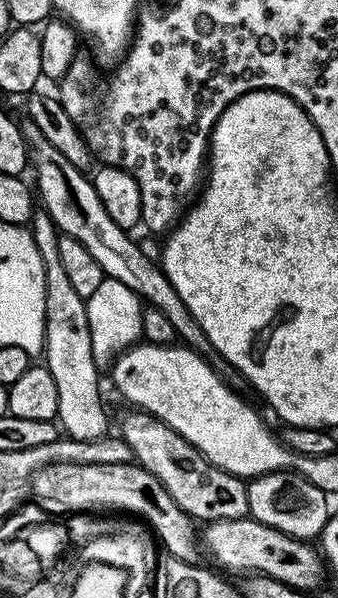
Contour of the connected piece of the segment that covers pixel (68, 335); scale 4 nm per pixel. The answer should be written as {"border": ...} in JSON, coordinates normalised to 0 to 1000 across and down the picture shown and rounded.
{"border":[[[136,351],[107,353],[95,361],[86,386],[109,418],[121,425],[121,438],[133,445],[133,612],[145,625],[157,625],[157,640],[169,644],[169,709],[207,734],[216,736],[302,736],[320,727],[317,689],[305,684],[305,669],[293,664],[296,610],[275,599],[275,572],[269,570],[269,547],[257,523],[257,503],[228,492],[192,458],[180,425],[169,425],[175,396],[180,393],[163,380],[157,365]]]}

